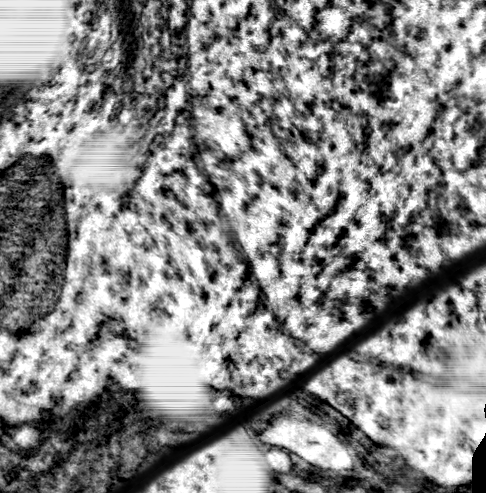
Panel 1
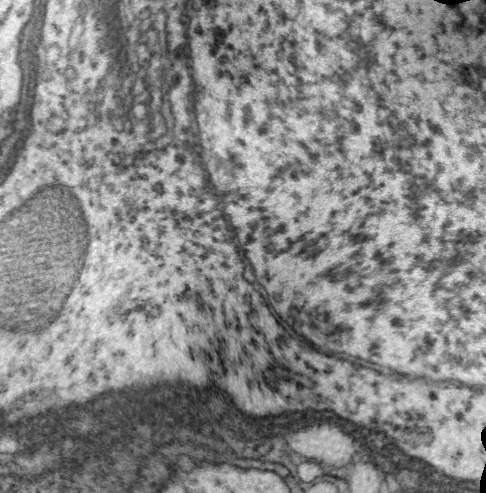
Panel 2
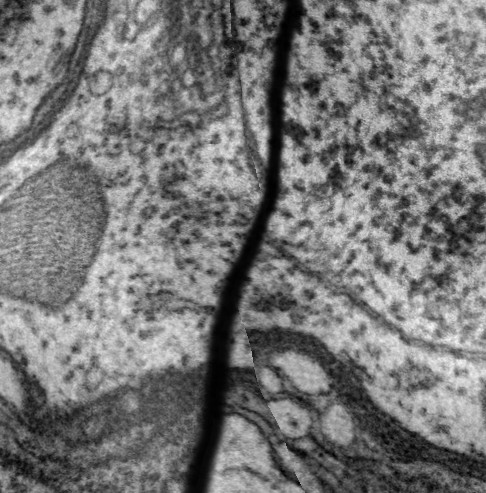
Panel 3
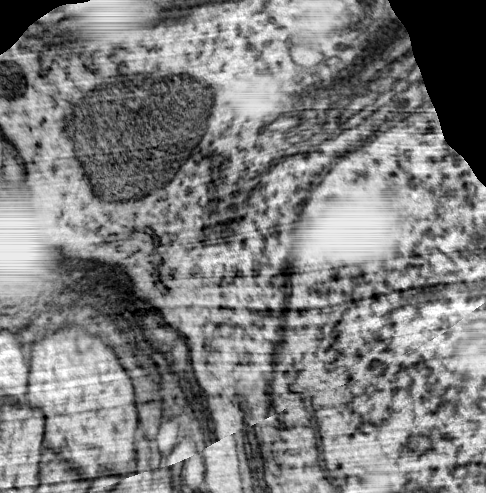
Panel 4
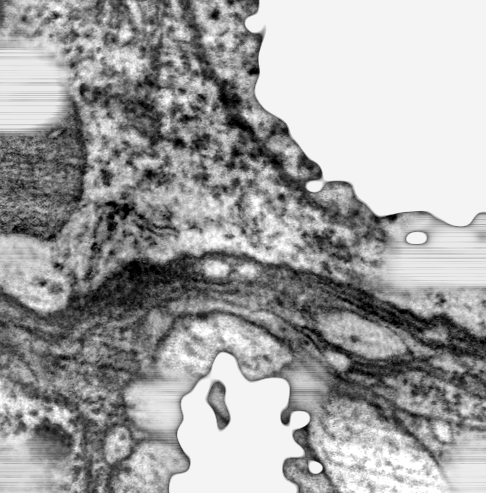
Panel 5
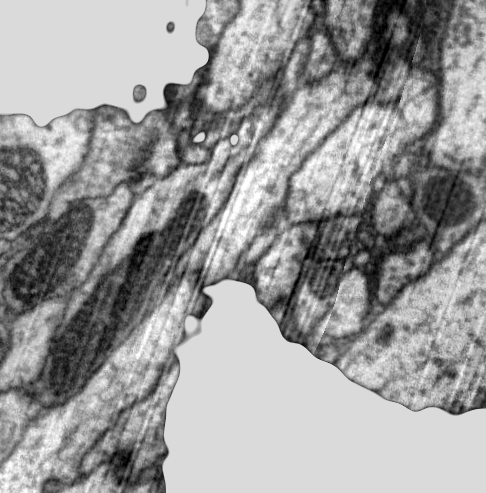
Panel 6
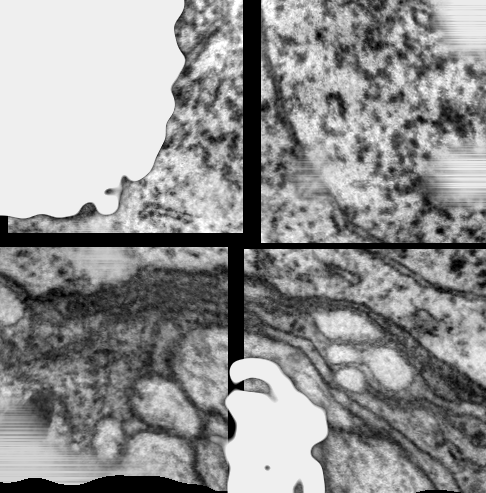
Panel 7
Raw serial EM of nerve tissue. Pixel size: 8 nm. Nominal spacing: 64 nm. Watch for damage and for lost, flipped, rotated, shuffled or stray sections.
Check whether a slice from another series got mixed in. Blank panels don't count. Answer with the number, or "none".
6

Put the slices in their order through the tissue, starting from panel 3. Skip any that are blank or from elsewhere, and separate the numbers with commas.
3, 2, 7, 1, 5, 4

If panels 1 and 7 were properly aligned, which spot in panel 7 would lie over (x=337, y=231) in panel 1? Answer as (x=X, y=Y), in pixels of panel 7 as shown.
(x=388, y=108)

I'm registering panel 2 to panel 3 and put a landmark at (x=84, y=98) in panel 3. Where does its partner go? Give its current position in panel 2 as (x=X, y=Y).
(x=46, y=142)

